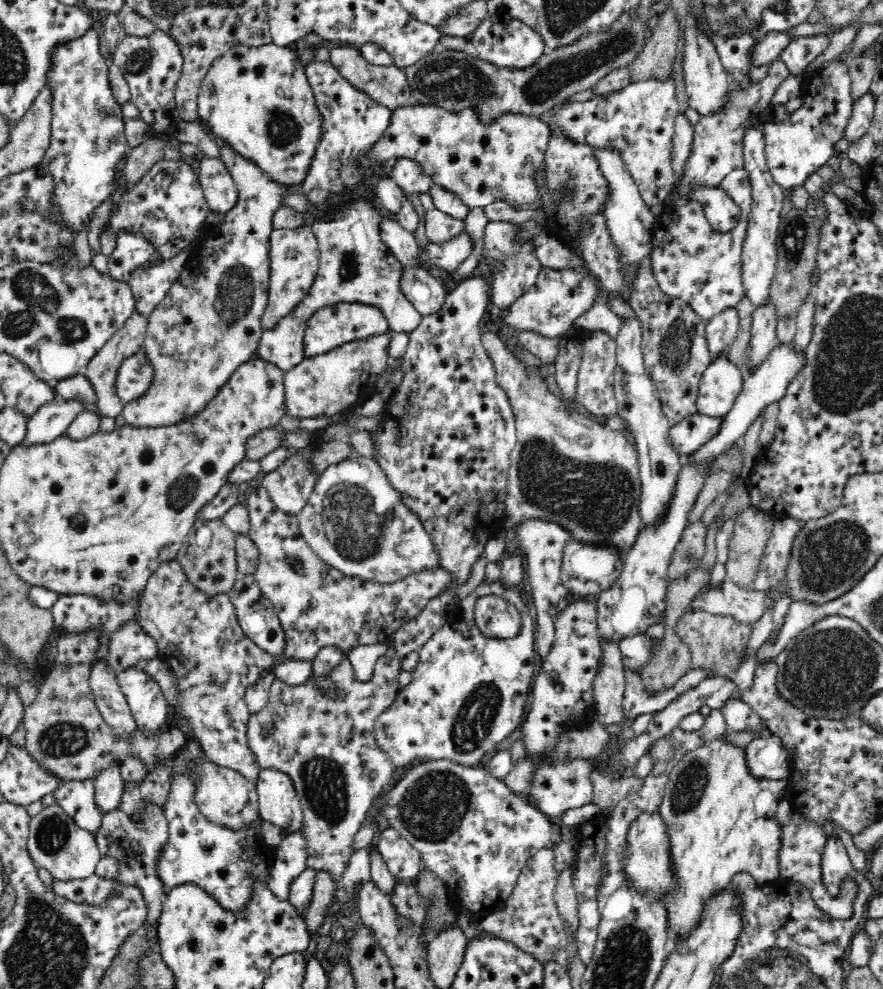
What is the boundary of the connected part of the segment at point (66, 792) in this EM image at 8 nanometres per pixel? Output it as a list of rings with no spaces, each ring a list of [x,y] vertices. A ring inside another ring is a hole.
[[[93,780],[65,781],[61,788],[53,793],[56,804],[74,818],[78,827],[90,830],[96,834],[96,830],[101,826],[102,815],[98,812],[95,798],[95,788]]]

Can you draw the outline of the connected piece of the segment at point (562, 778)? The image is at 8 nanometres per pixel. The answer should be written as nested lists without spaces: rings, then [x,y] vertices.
[[[577,597],[572,598],[556,616],[555,640],[543,658],[540,673],[535,675],[530,714],[526,714],[521,724],[525,756],[537,766],[529,778],[526,796],[539,811],[553,820],[560,818],[565,810],[587,805],[593,800],[592,774],[599,767],[598,762],[586,757],[564,758],[558,749],[558,742],[564,734],[596,722],[594,678],[600,672],[602,663],[596,615],[594,599]]]

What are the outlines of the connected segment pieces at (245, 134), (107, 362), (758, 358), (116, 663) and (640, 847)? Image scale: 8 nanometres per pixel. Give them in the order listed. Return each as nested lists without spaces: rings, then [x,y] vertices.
[[[288,45],[230,48],[206,71],[198,91],[197,111],[198,121],[214,137],[255,164],[268,180],[286,189],[302,188],[324,129],[306,67]]]
[[[135,311],[126,322],[118,329],[110,341],[92,358],[84,372],[85,376],[92,382],[98,399],[98,405],[101,414],[115,418],[118,414],[123,413],[124,402],[118,395],[118,376],[122,364],[130,358],[143,350],[144,338],[146,338],[146,328],[148,328],[148,315],[144,315]]]
[[[766,300],[764,306],[756,308],[750,329],[750,342],[744,352],[744,376],[754,375],[772,355],[772,352],[780,344],[776,338],[776,324],[778,315],[770,300]]]
[[[136,621],[114,632],[110,639],[110,654],[106,661],[116,672],[133,668],[135,660],[157,656],[155,640]]]
[[[642,814],[629,831],[630,858],[627,862],[627,873],[630,882],[638,890],[653,891],[659,898],[664,891],[674,886],[670,870],[670,857],[667,854],[666,827],[661,817],[657,814]]]

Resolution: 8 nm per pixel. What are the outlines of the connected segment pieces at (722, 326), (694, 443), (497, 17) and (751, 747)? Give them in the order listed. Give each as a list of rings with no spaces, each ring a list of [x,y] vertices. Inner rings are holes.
[[[735,308],[724,310],[705,323],[705,339],[710,357],[716,360],[734,343],[737,337],[739,316]]]
[[[706,414],[693,415],[684,418],[678,425],[670,428],[672,443],[680,456],[698,450],[702,445],[710,442],[723,426],[725,418],[719,416],[707,416]]]
[[[503,6],[497,10],[494,16],[482,20],[469,41],[475,46],[476,56],[479,59],[503,69],[526,70],[532,68],[546,53],[544,52],[544,39],[542,35],[538,34],[537,29],[512,17]]]
[[[778,736],[752,739],[743,751],[748,772],[754,778],[781,779],[789,776],[787,751]]]

